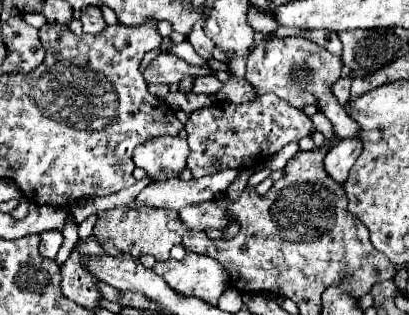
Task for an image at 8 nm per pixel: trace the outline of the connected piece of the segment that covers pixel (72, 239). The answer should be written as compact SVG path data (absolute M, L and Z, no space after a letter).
M69 216L68 220L62 230L63 244L55 258L56 262L61 266L69 257L72 249L79 240L78 223L73 216Z

